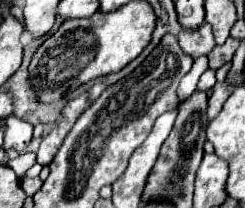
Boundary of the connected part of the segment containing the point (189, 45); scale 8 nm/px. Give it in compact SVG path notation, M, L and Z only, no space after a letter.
M205 21L197 29L181 29L179 31L179 45L193 59L197 59L197 55L207 55L215 47L211 25Z

